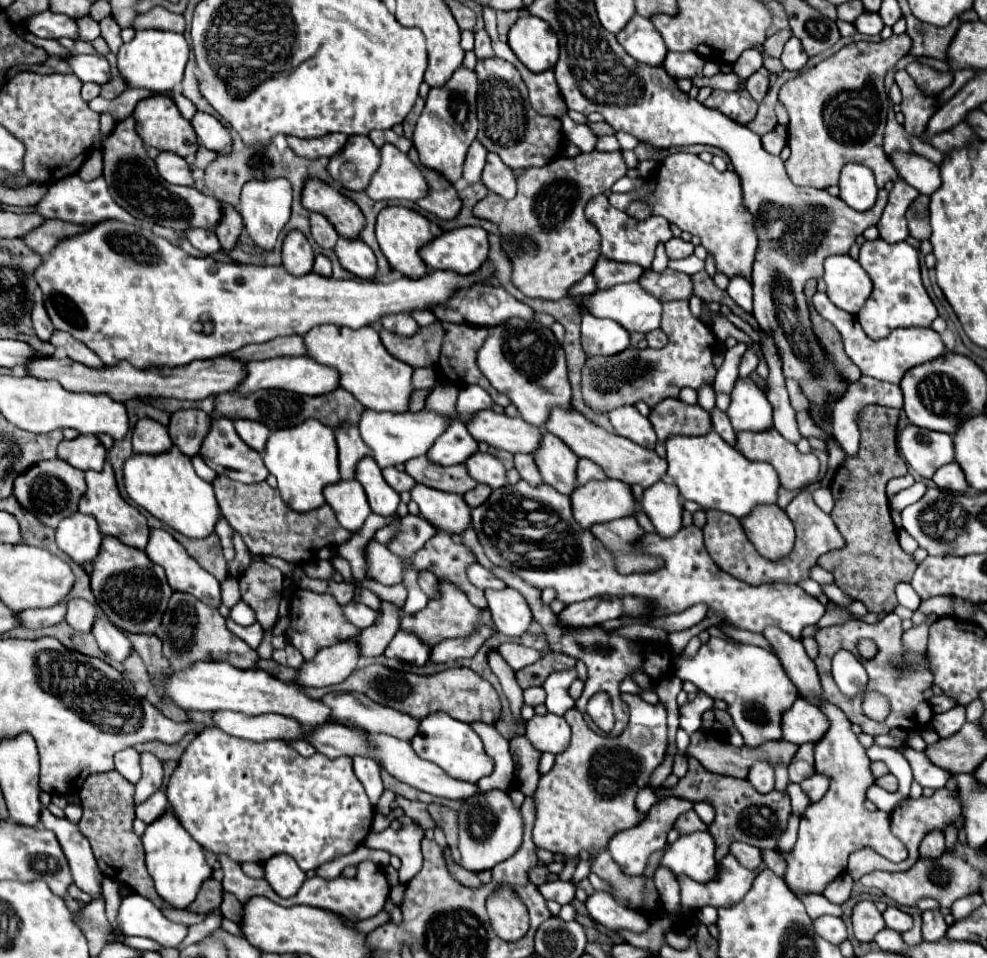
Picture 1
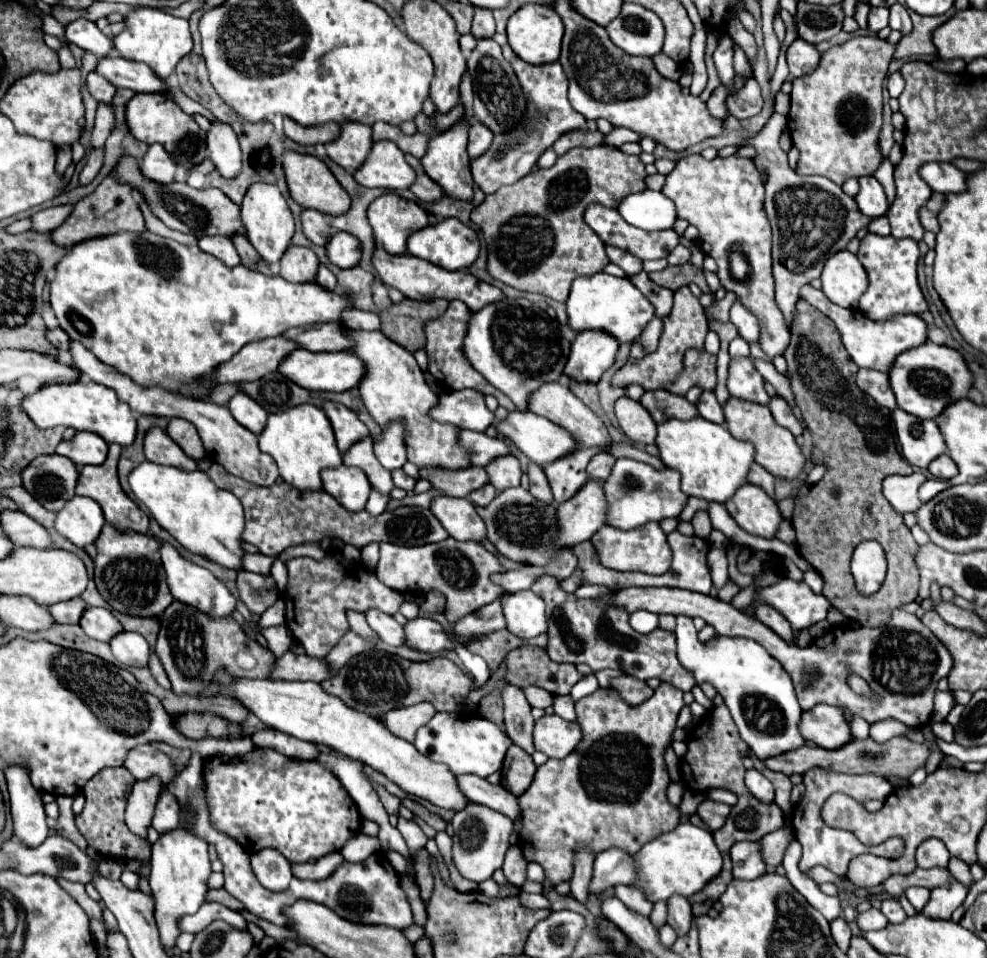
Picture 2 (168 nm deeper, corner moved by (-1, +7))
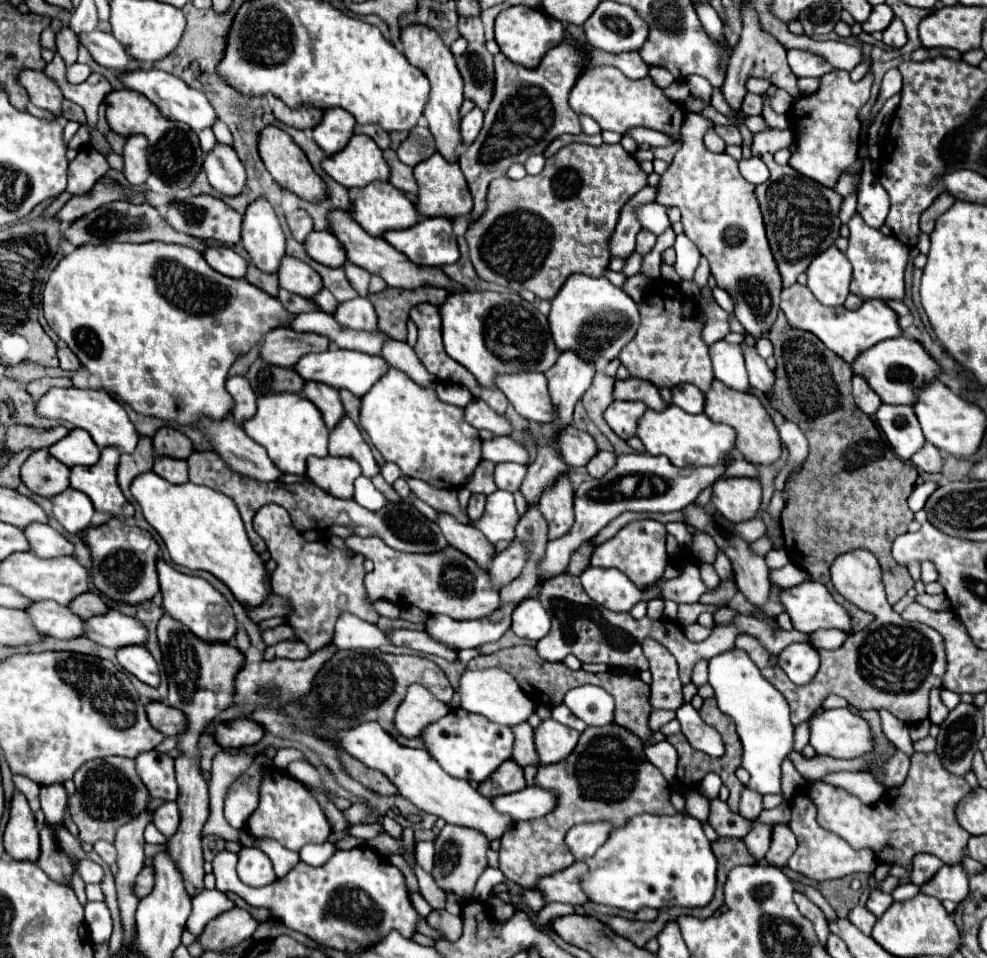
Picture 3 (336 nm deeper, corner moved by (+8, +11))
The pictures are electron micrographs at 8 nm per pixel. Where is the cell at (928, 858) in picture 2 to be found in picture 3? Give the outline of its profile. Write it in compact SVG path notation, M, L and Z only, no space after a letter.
M918 853L912 859L912 883L922 885L926 883L926 879L930 879L934 875L934 871L938 871L942 867L942 861L930 853Z

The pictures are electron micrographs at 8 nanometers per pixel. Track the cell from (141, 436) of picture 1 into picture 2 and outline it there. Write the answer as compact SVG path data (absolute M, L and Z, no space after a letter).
M153 429L145 437L145 457L151 463L179 467L183 471L197 471L197 461L189 459L179 445L175 445L169 435L161 429Z

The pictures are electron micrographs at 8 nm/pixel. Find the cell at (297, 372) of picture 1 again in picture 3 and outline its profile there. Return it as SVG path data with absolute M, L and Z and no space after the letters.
M328 349L324 353L308 353L300 357L300 361L294 365L294 371L304 381L318 381L334 389L348 389L350 393L360 397L376 383L378 377L382 377L382 371L386 371L386 367L388 363L384 357L374 357L360 351L350 351L350 349Z

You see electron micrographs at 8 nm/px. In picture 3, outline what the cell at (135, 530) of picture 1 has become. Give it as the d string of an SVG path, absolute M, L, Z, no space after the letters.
M104 447L100 461L96 465L84 467L78 465L72 469L70 487L82 491L94 503L94 509L100 513L108 513L112 517L128 519L134 517L132 503L122 495L116 481L120 451L116 447Z

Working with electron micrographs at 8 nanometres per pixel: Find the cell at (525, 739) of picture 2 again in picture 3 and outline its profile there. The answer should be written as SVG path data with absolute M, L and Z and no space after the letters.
M524 721L524 723L518 723L514 727L510 727L512 733L514 733L514 751L512 751L512 759L526 767L530 763L534 765L540 765L538 761L538 753L534 749L534 735L532 735L532 727Z

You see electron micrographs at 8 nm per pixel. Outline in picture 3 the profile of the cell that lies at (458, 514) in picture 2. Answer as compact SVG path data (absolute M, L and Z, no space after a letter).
M438 511L438 521L436 523L438 523L446 541L452 547L458 547L460 551L466 551L466 555L470 555L478 565L488 567L496 549L490 547L488 539L482 535L482 531L478 531L476 527L460 523L454 515L444 513L444 511Z

